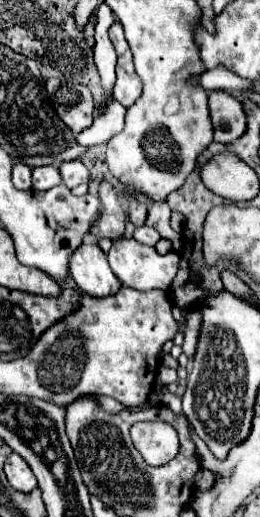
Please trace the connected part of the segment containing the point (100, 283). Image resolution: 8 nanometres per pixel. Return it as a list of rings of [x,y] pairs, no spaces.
[[[83,243],[71,257],[71,277],[77,287],[91,297],[115,295],[121,285],[107,263],[107,255],[97,243]]]

